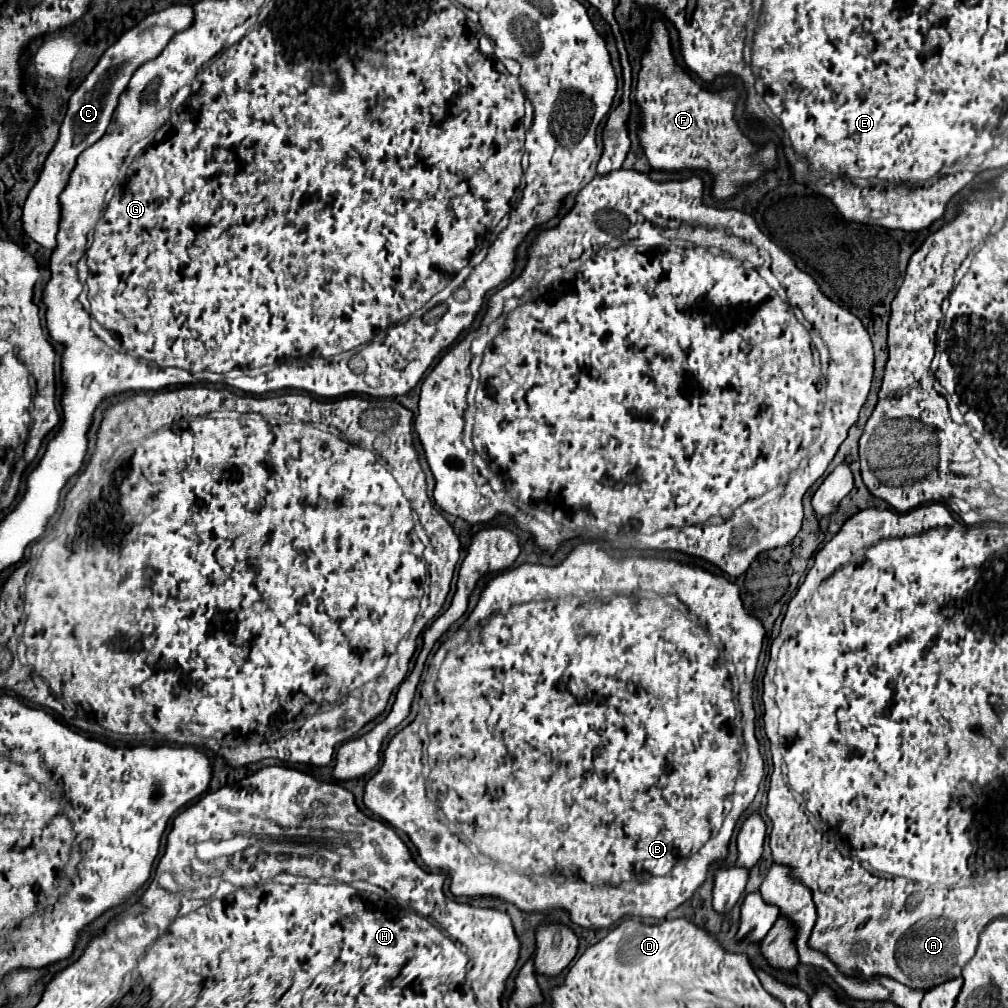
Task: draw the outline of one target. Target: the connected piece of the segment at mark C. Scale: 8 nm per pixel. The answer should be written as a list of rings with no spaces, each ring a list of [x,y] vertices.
[[[170,6],[162,12],[154,12],[150,16],[146,16],[140,24],[136,24],[132,30],[124,32],[116,44],[112,44],[100,58],[100,62],[96,64],[96,68],[86,76],[86,80],[78,86],[78,90],[72,94],[70,102],[68,102],[68,112],[66,118],[62,122],[60,128],[60,136],[58,142],[54,146],[54,150],[50,152],[50,156],[46,158],[46,164],[40,172],[40,178],[36,182],[36,186],[30,190],[26,204],[24,204],[24,216],[22,216],[22,226],[24,232],[38,242],[40,246],[54,250],[56,248],[56,234],[58,234],[58,226],[60,226],[60,194],[62,190],[68,186],[72,168],[76,166],[76,158],[90,148],[94,142],[98,142],[108,124],[110,118],[118,106],[118,98],[120,94],[126,90],[132,74],[146,62],[150,62],[152,58],[156,58],[158,54],[162,54],[162,50],[166,48],[166,44],[178,34],[188,30],[194,24],[194,10],[192,6]]]

